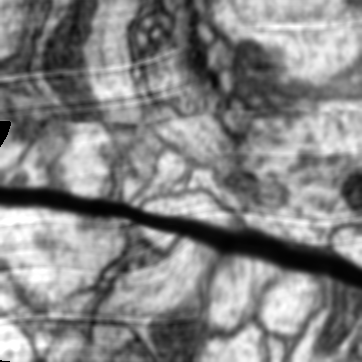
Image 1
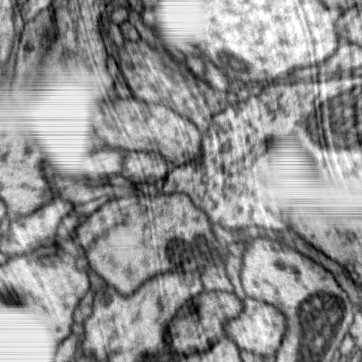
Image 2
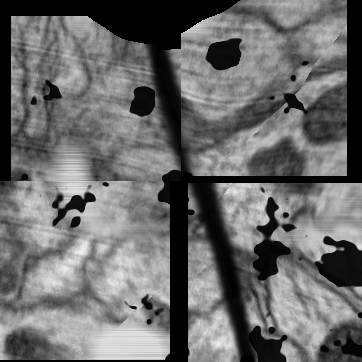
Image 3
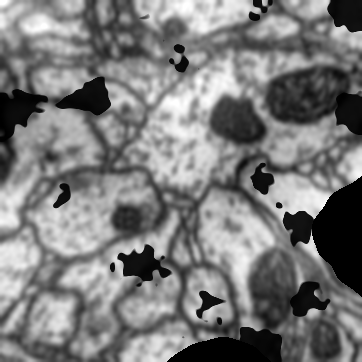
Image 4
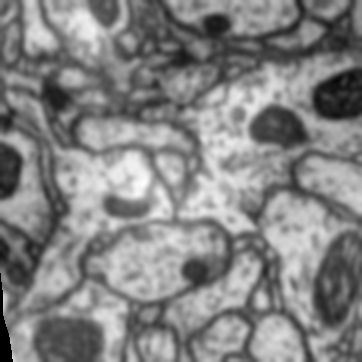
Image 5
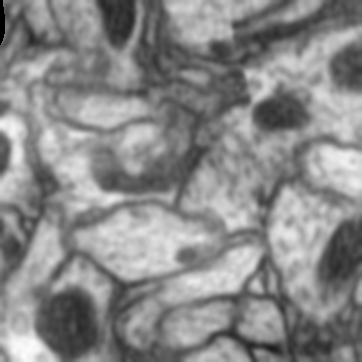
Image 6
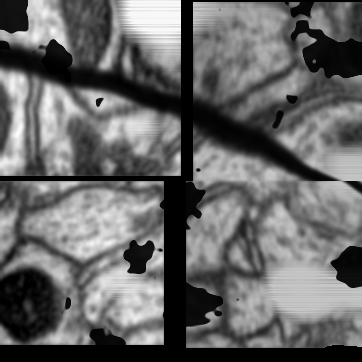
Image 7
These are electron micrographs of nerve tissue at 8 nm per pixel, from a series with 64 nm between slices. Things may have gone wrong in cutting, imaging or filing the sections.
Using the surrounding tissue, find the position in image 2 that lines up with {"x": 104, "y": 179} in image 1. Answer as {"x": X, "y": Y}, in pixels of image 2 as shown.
{"x": 43, "y": 190}

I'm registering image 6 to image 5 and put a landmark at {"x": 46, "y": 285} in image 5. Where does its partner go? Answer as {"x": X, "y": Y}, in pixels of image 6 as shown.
{"x": 39, "y": 256}

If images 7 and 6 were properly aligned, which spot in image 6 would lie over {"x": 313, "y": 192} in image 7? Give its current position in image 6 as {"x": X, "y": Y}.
{"x": 317, "y": 165}

